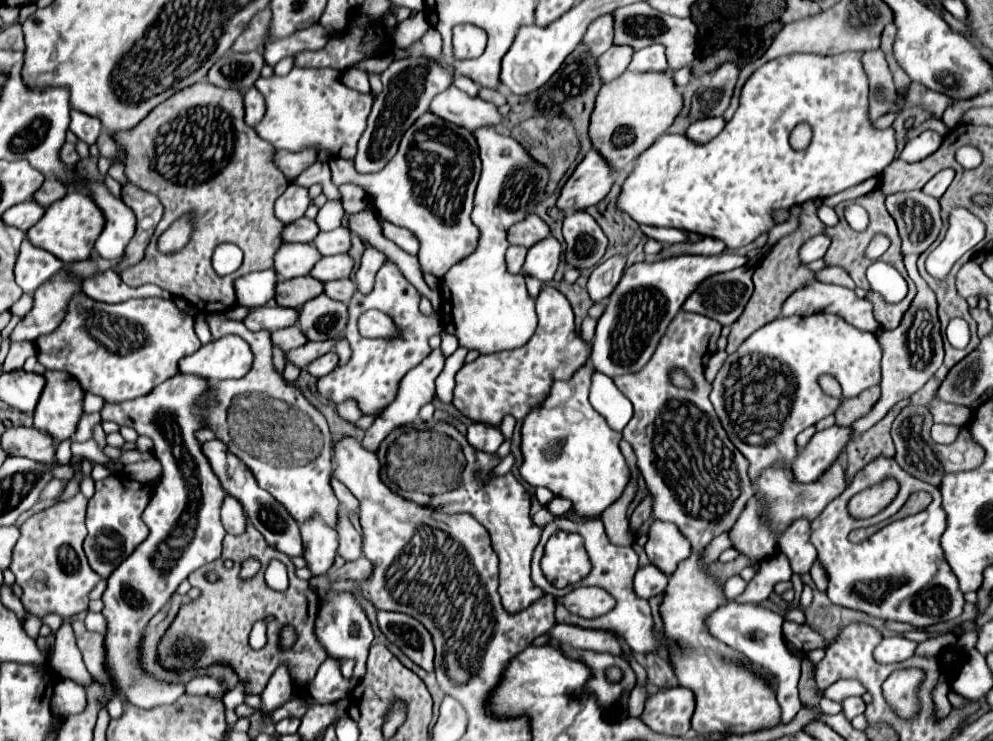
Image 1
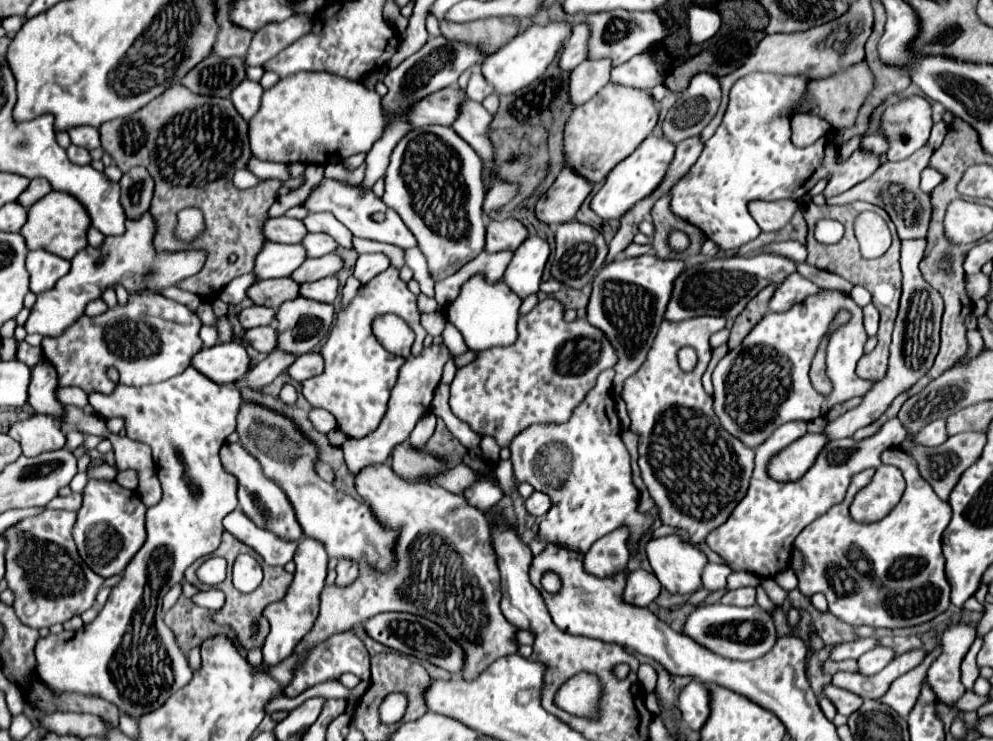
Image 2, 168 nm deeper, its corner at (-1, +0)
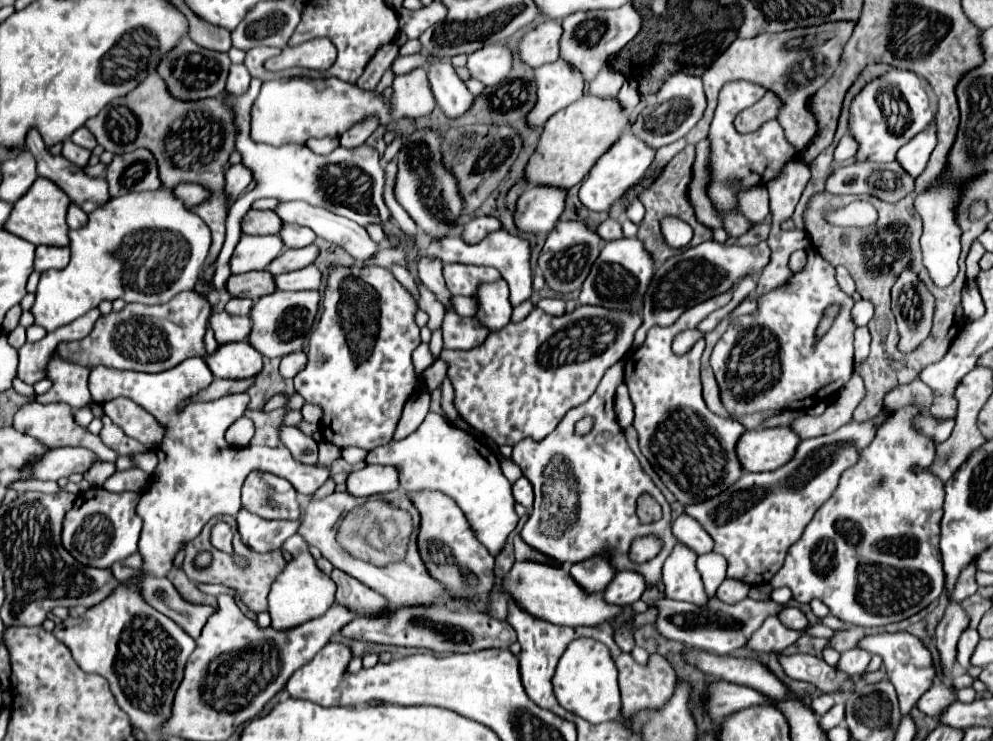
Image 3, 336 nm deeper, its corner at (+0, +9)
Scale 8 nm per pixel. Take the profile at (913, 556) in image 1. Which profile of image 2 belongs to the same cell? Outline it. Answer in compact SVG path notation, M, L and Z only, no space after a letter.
M887 448L881 454L881 462L889 466L897 466L903 472L907 488L899 500L899 504L875 523L855 522L849 514L849 506L855 494L865 488L875 470L863 470L853 476L847 496L841 504L835 504L827 514L817 518L811 526L807 526L795 540L795 548L803 556L803 568L797 574L799 590L803 596L813 596L817 592L825 594L829 602L829 612L837 616L841 622L851 626L873 626L873 628L909 628L923 622L933 620L941 612L949 608L949 584L945 578L945 558L941 554L941 536L951 520L951 506L943 502L927 480L921 478L915 458L907 456L901 448Z

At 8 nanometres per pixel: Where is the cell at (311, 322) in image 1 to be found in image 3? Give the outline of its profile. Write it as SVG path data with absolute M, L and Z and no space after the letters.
M274 291L272 295L264 295L252 307L252 333L250 345L256 347L266 357L284 357L302 349L304 335L312 329L316 313L320 307L320 293L318 291Z

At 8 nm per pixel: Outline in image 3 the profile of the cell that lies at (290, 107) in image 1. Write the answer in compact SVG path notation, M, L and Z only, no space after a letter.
M426 67L414 69L406 75L398 75L392 83L392 97L384 99L374 91L364 91L354 83L346 83L342 79L308 79L308 77L292 77L292 79L274 79L266 81L260 89L260 95L252 103L250 111L250 137L256 143L266 145L288 145L298 143L304 145L312 137L342 137L354 125L362 123L368 117L376 117L380 125L390 125L398 119L416 119L430 115L436 109L436 101L428 83Z

